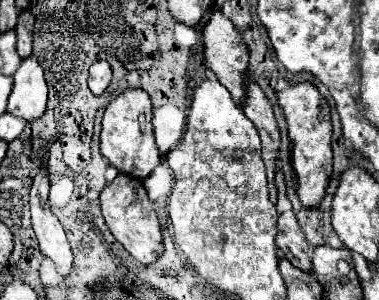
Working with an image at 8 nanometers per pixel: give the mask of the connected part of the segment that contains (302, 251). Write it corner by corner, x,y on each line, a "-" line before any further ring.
277,168
277,190
279,190
279,202
277,202
279,232
275,238
277,246
293,266
301,268
303,272
311,272
309,246
307,246
305,234
301,232
301,226
297,224
297,218
291,210
291,202
285,194
285,182
283,182
283,174
279,168

